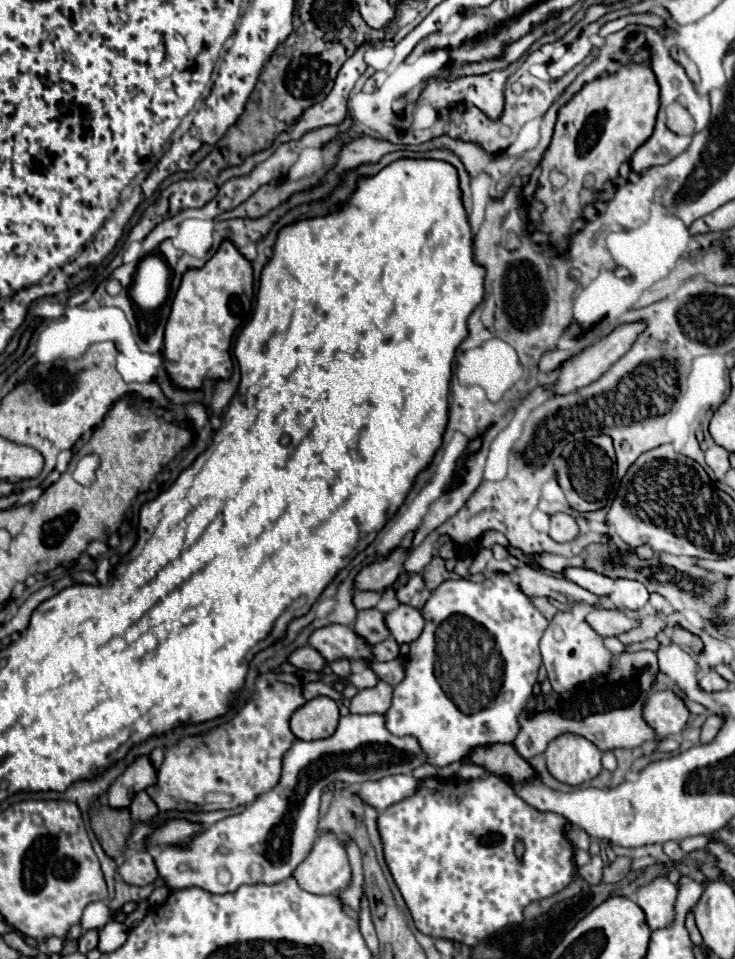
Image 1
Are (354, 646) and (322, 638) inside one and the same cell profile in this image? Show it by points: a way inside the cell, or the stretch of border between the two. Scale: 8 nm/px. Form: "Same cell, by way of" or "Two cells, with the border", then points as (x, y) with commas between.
Same cell, by way of (349, 649), (336, 642)

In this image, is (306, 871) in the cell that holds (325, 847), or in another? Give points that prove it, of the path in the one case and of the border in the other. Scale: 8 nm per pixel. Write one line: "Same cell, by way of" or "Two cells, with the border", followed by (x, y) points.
Same cell, by way of (316, 859)

